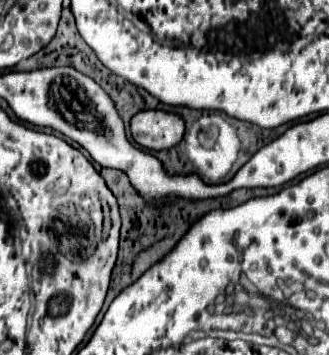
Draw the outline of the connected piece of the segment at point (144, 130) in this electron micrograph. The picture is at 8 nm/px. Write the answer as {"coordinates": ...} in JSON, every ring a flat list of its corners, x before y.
{"coordinates":[[147,109,131,119,133,139,153,151,175,147,185,135,185,121,179,113]]}

